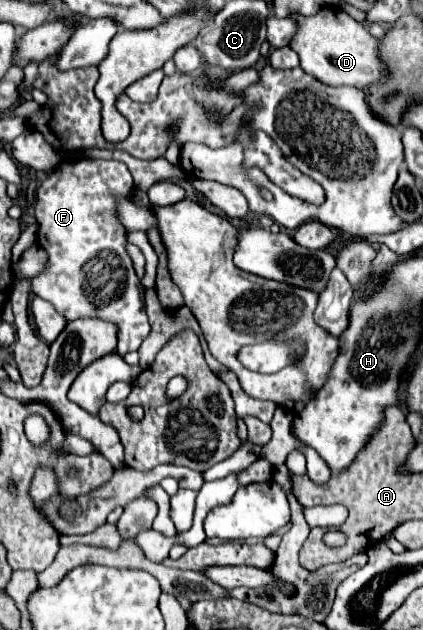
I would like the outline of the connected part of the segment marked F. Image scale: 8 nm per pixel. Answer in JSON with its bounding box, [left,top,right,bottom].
[31,160,151,356]

